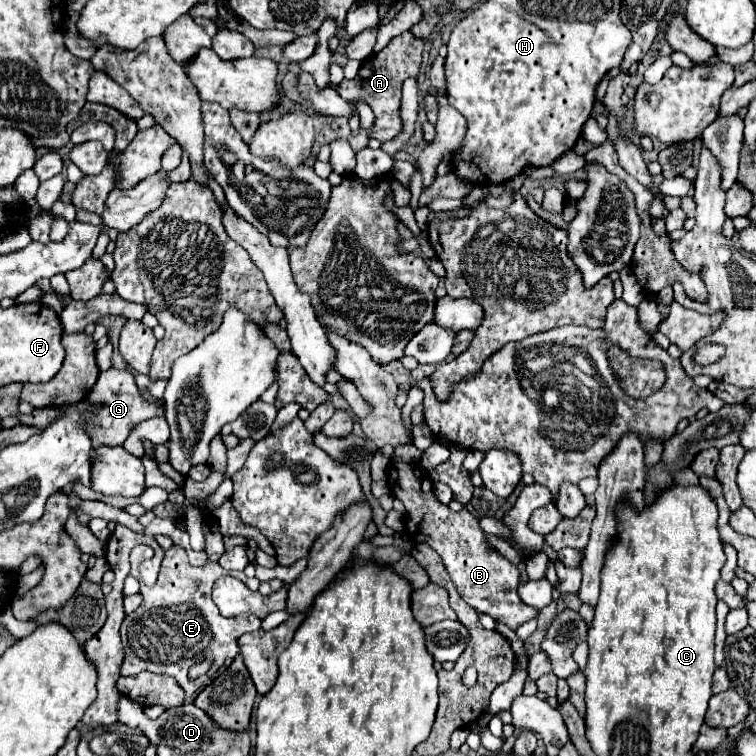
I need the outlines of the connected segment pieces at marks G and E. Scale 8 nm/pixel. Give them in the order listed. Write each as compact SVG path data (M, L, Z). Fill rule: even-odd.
M113 367L107 371L101 371L99 381L95 383L93 391L87 395L87 401L89 401L89 409L83 417L83 425L95 449L103 445L117 447L127 439L127 435L137 423L151 417L163 417L163 407L153 407L153 403L145 403L145 399L141 399L137 385L133 381L133 375L129 371L119 371Z
M173 545L161 563L159 579L153 587L147 587L141 581L143 603L137 611L125 617L121 625L121 639L125 647L125 661L121 667L123 675L133 675L141 671L171 675L183 687L185 695L191 697L203 689L205 683L189 681L187 671L191 665L203 661L205 657L213 659L213 667L207 675L215 675L227 661L239 653L237 639L243 633L257 631L261 619L253 613L241 613L237 617L223 617L217 611L217 605L211 599L213 583L229 571L221 569L219 563L208 561L202 567L189 565L185 549Z

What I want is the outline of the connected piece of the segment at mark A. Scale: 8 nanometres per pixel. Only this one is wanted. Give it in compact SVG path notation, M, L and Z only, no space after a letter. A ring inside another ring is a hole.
M403 33L395 39L391 39L391 59L375 59L365 61L359 69L359 79L353 81L343 81L337 91L345 101L353 99L363 99L365 103L371 105L377 121L377 139L379 141L389 141L401 131L401 121L399 121L399 105L401 105L401 85L403 79L417 75L421 67L421 53L423 53L423 41L413 37L411 33Z

